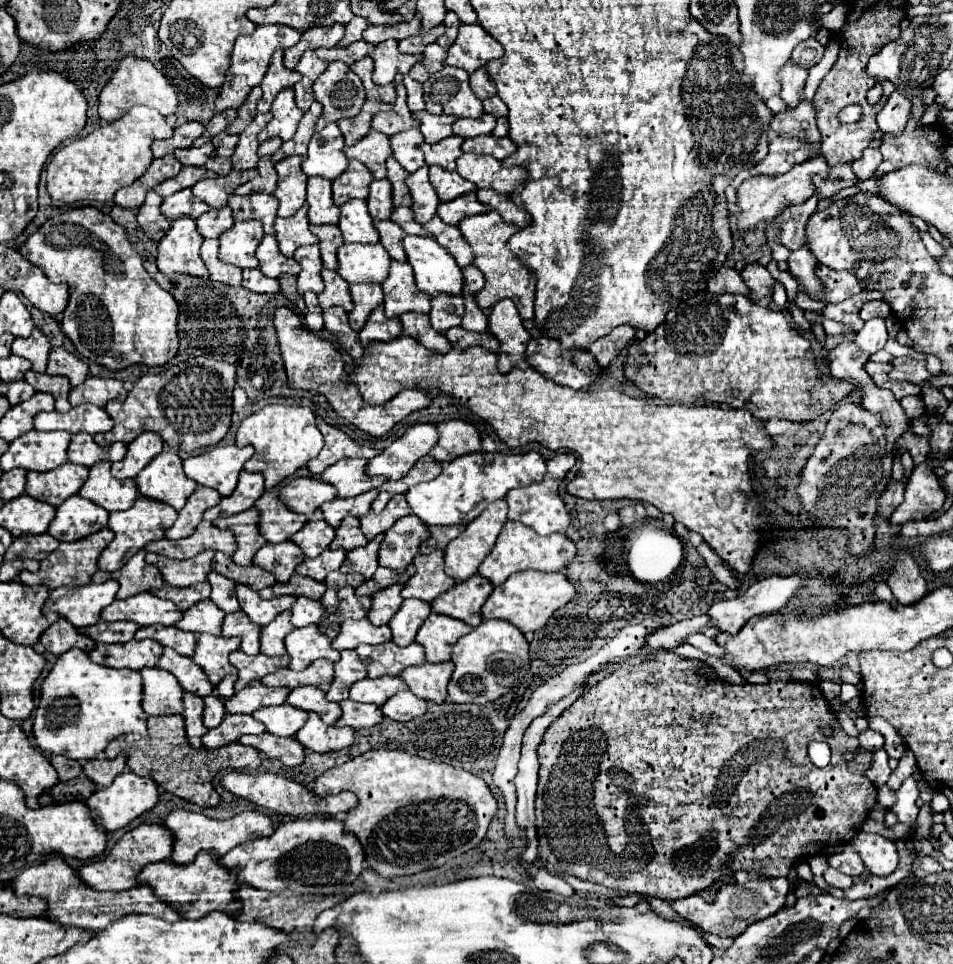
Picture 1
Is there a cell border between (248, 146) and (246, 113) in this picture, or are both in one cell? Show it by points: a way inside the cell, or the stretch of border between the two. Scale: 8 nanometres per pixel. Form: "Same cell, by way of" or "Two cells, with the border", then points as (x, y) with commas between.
Two cells, with the border (239, 136), (244, 132), (244, 129), (246, 129), (246, 127), (248, 127), (248, 125), (252, 123), (254, 117), (259, 112)

